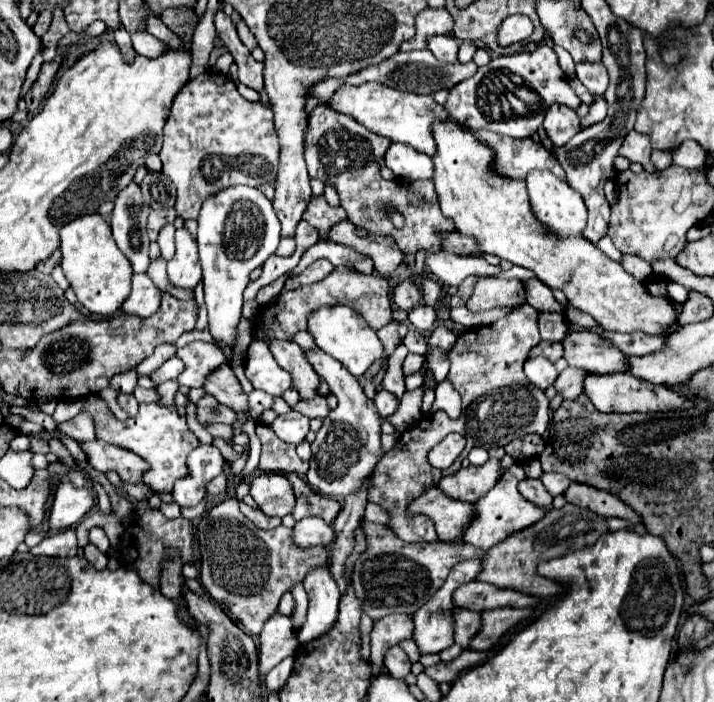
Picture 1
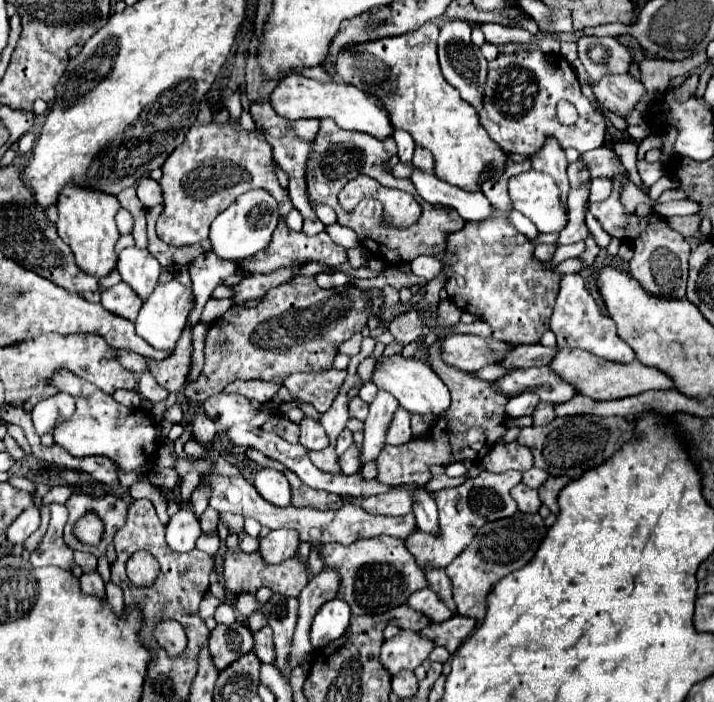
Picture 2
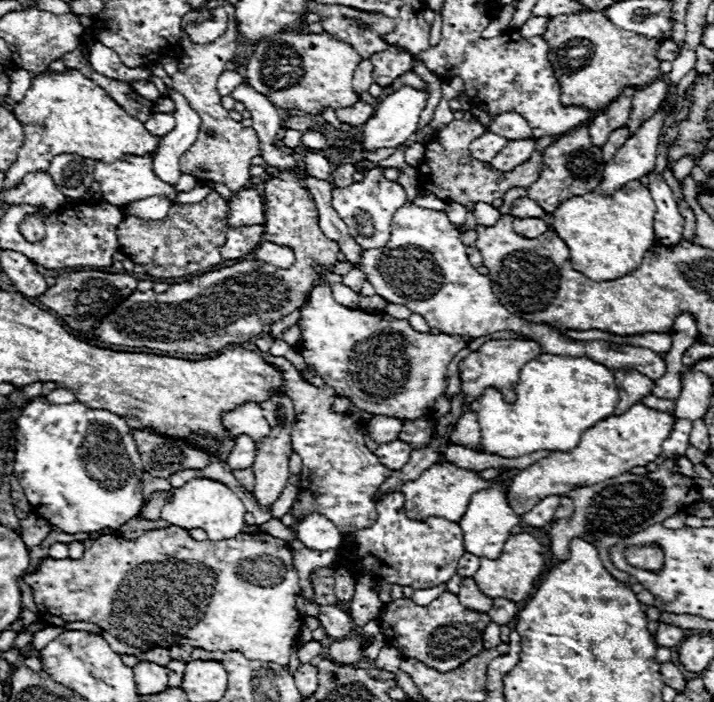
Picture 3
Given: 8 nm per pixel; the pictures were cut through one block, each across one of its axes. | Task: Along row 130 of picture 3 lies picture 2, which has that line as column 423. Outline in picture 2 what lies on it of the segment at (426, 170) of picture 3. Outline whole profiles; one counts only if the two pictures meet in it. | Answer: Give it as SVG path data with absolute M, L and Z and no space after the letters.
M438 342L428 346L428 358L432 370L442 378L442 382L448 386L452 394L452 404L446 410L446 416L438 416L434 426L430 428L430 434L424 438L412 438L410 442L402 446L386 446L382 454L378 456L378 476L376 480L386 486L402 486L408 482L414 482L418 486L432 480L430 468L426 466L448 466L454 462L474 462L478 464L484 454L506 434L508 420L506 416L506 404L508 396L502 396L492 382L480 380L472 376L470 372L462 372L458 368L450 368L444 360L438 358Z

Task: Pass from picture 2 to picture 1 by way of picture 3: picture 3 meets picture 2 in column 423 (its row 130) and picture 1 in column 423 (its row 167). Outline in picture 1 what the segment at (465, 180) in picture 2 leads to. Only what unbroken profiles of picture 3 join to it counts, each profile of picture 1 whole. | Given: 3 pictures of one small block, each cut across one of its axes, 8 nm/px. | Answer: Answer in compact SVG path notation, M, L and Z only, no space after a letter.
M426 8L416 16L416 36L404 42L404 50L422 50L426 48L428 38L434 34L450 34L454 26L454 18L448 10Z

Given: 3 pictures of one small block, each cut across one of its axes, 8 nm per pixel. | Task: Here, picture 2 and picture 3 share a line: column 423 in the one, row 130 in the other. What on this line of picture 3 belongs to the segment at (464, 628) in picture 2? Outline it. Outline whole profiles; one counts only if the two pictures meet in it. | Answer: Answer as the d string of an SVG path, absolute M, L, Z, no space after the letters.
M658 78L652 84L636 90L634 100L632 100L632 112L630 112L630 120L628 120L628 130L636 132L642 122L646 122L650 116L654 116L654 112L658 110L660 102L664 100L668 90L668 82Z

